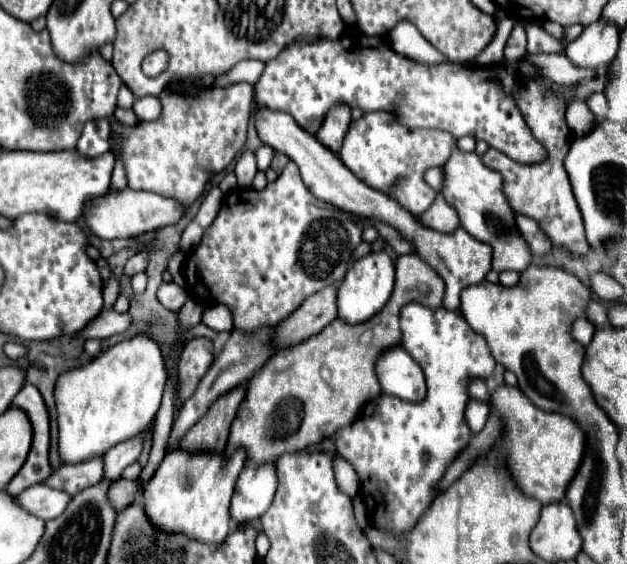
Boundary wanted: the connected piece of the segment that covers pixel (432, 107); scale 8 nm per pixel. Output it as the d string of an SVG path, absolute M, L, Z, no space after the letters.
M343 35L339 39L323 39L317 37L313 41L295 41L287 45L275 59L269 59L265 63L265 69L257 83L253 85L255 107L267 107L271 111L285 111L295 117L297 125L305 129L307 133L315 135L319 127L323 125L325 115L329 109L337 105L347 105L349 109L361 109L363 113L369 111L395 111L405 125L409 127L435 127L449 131L451 135L459 137L473 137L483 139L491 147L503 151L511 159L519 163L537 163L545 159L543 147L533 139L519 107L515 107L515 89L521 85L519 73L511 71L505 65L493 65L493 67L481 67L481 65L459 65L459 63L437 63L427 65L419 63L415 59L409 59L401 53L397 53L385 39L379 35L357 35L353 41L351 37Z

